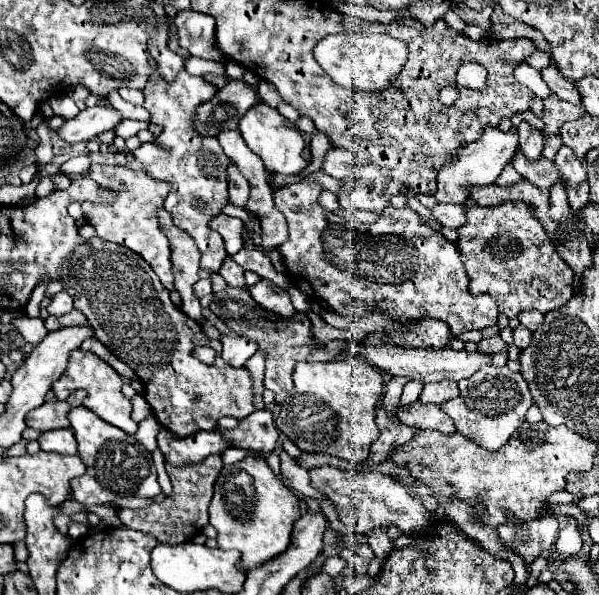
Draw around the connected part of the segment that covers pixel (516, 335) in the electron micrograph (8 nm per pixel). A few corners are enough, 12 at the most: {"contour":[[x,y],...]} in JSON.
{"contour":[[523,325],[513,329],[513,343],[525,349],[531,341],[531,331]]}

